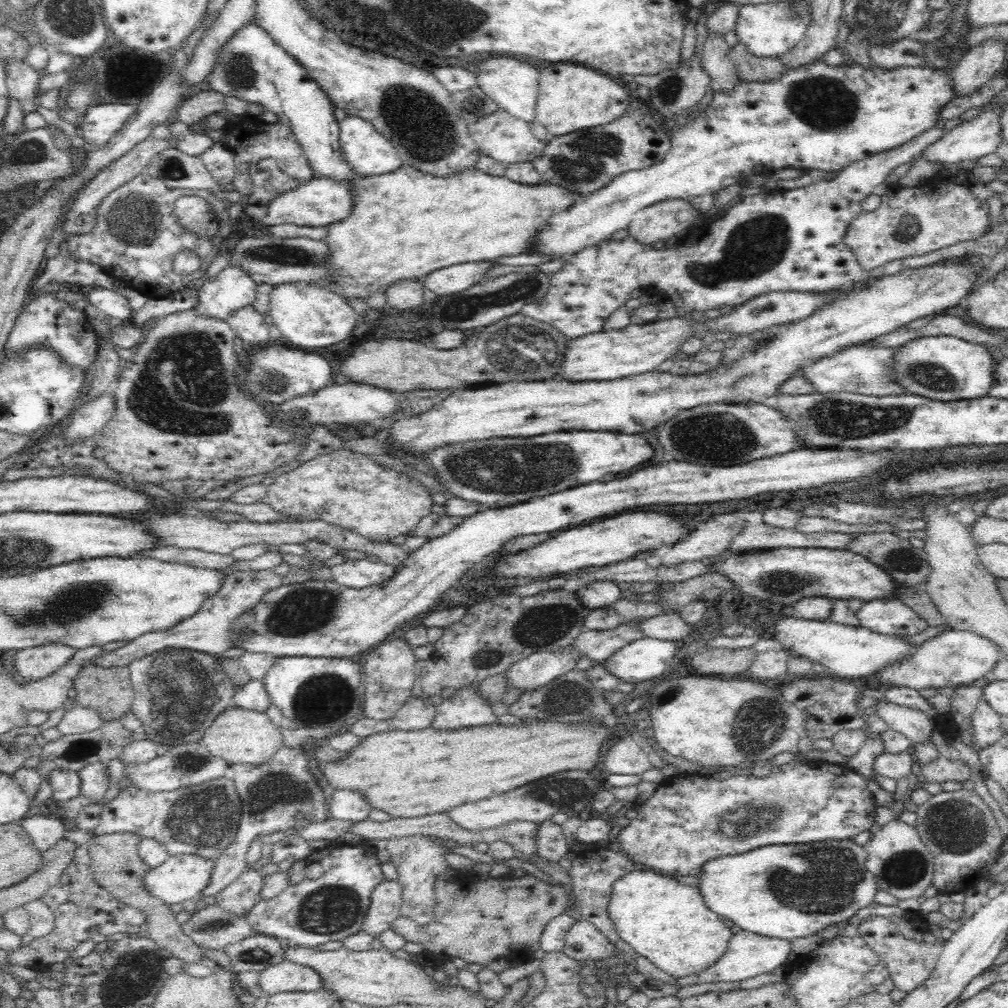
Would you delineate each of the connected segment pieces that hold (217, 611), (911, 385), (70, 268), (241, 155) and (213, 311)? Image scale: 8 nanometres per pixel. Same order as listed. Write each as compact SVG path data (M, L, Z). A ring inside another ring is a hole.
M274 568L260 571L234 571L222 578L222 586L218 588L218 592L208 596L192 616L180 620L172 628L146 632L146 634L134 638L124 646L108 651L88 663L99 664L100 667L106 668L122 667L134 658L142 658L146 654L152 654L152 652L164 650L164 648L191 648L192 650L221 656L226 650L236 646L237 620L245 612L254 611L262 602L264 594L269 590L282 585L284 585L284 576L278 575Z
M956 336L920 337L899 348L893 360L893 376L908 392L926 396L932 400L950 402L950 400L975 399L988 395L990 388L995 383L993 374L999 356L996 358L992 358L992 356L996 356L996 354L990 354L986 347L966 342Z
M67 254L56 255L48 260L44 272L36 277L31 291L36 291L48 282L58 284L77 284L77 286L96 286L115 291L124 296L133 310L139 310L149 297L132 287L123 284L118 278L112 277L98 264L73 260Z
M243 115L240 116L240 120L228 121L223 127L224 142L235 156L236 172L234 178L230 184L234 186L234 191L241 193L242 197L246 199L250 196L250 192L254 192L253 182L251 182L251 176L249 175L248 168L254 162L262 160L263 158L274 158L277 165L282 172L285 172L288 176L296 178L298 180L308 180L312 178L312 169L308 165L302 149L300 149L300 143L296 140L294 133L288 128L288 126L282 124L280 121L267 123L260 119L260 116Z
M238 266L225 267L197 289L192 311L198 315L226 321L237 310L251 305L257 282Z

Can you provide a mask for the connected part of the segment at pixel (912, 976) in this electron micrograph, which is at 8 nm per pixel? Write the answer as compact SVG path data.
M872 915L858 924L858 932L866 944L884 962L889 977L894 981L895 987L904 992L912 992L918 988L931 974L938 963L944 946L944 939L937 939L936 943L928 944L924 941L916 942L906 938L898 931L897 926L883 916Z

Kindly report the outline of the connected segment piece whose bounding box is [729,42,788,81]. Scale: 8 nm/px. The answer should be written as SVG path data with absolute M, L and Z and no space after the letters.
M738 42L729 50L729 57L742 81L773 81L787 70L779 57L757 57Z

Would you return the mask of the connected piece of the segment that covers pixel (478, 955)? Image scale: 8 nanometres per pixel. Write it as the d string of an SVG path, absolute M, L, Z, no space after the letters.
M448 869L436 876L433 883L435 895L433 916L428 924L418 924L410 917L401 915L394 922L391 922L390 929L397 932L404 938L405 942L416 942L422 945L423 954L430 956L430 963L438 967L440 964L451 961L454 957L464 959L467 963L478 964L486 967L489 963L500 958L506 960L522 960L526 963L530 961L530 954L539 950L539 938L548 922L556 918L559 914L570 911L571 891L563 885L552 885L548 882L538 880L534 876L526 873L520 879L513 875L480 879L474 871L448 874Z

